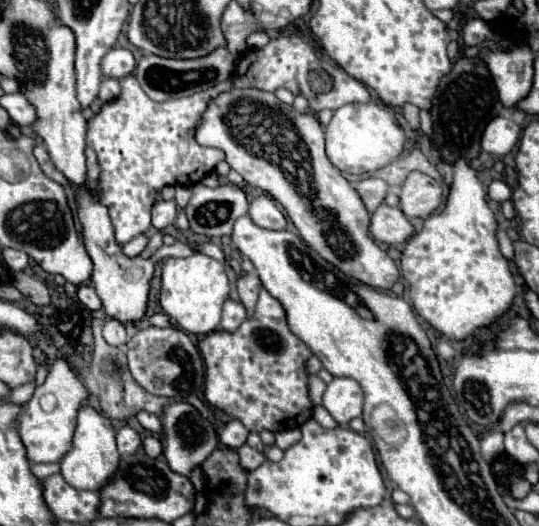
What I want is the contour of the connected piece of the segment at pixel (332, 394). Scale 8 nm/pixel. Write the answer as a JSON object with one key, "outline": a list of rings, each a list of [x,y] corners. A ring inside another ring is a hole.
{"outline":[[[334,378],[324,392],[324,408],[340,424],[348,426],[350,420],[362,414],[364,394],[356,380],[352,378]]]}

